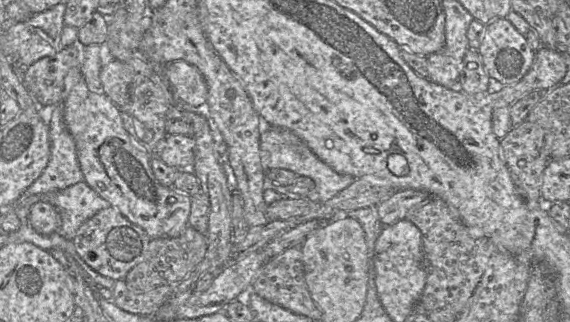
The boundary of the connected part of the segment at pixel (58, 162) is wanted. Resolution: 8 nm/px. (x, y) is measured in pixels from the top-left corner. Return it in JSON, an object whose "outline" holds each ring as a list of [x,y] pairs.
{"outline":[[[62,104],[49,108],[50,157],[41,175],[17,199],[65,189],[83,180],[75,141],[68,131]]]}

